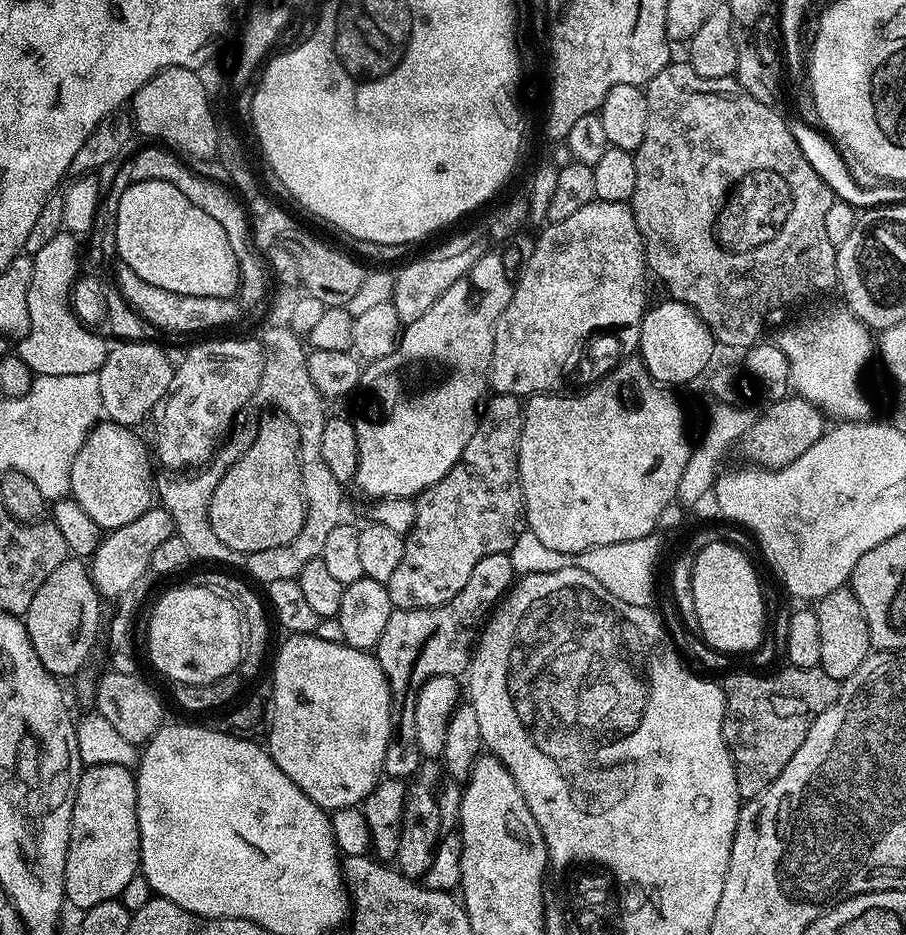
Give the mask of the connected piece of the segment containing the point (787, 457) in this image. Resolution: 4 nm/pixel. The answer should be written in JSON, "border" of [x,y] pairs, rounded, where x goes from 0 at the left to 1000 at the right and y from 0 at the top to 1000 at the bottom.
{"border":[[[871,421],[868,427],[849,431],[847,435],[843,442],[840,440],[836,444],[832,456],[828,456],[819,472],[819,480],[830,491],[827,493],[836,497],[849,501],[868,498],[876,494],[881,486],[890,486],[890,481],[894,481],[894,477],[898,477],[898,473],[903,473],[903,468],[911,464],[909,442],[884,424]]]}

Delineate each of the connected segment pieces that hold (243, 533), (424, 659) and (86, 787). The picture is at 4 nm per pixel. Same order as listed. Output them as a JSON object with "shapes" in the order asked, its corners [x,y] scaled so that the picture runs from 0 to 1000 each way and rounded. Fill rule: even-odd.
{"shapes":[[[[312,443],[296,445],[283,458],[283,467],[274,475],[274,480],[262,487],[260,493],[252,497],[230,542],[230,557],[245,584],[254,584],[259,590],[304,590],[329,575],[336,561],[336,551],[340,544],[336,540],[336,517],[331,502],[331,461],[326,451]]],[[[561,591],[536,593],[536,597],[523,605],[514,627],[510,627],[497,644],[482,650],[439,650],[430,657],[426,674],[422,674],[422,682],[413,694],[433,743],[433,788],[426,798],[425,831],[450,836],[465,821],[466,810],[457,776],[459,743],[476,723],[507,724],[515,716],[536,660],[553,645],[570,615]]],[[[135,819],[94,820],[84,842],[77,901],[71,932],[71,957],[74,966],[87,973],[108,969],[108,965],[129,961],[155,926],[155,893],[150,870],[150,831],[147,822]]]]}

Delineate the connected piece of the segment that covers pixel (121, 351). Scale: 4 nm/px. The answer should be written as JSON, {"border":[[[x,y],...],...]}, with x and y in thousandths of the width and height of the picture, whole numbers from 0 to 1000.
{"border":[[[132,366],[120,371],[117,387],[109,396],[108,413],[113,417],[114,444],[125,453],[149,459],[185,422],[190,411],[192,385],[167,366]]]}

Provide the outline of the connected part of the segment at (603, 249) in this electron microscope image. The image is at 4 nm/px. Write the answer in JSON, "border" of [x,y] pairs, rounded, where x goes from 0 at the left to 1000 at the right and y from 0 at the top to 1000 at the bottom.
{"border":[[[656,213],[653,217],[642,220],[629,233],[614,239],[606,239],[599,245],[600,249],[591,253],[585,276],[574,290],[570,309],[563,319],[563,327],[554,332],[545,355],[545,379],[541,387],[539,409],[544,420],[554,424],[573,424],[586,426],[597,421],[614,421],[619,417],[631,417],[637,413],[652,413],[663,406],[670,398],[675,397],[685,385],[692,385],[705,373],[709,340],[713,333],[711,325],[711,291],[713,295],[713,279],[711,277],[711,260],[706,253],[704,242],[698,232],[696,221],[692,217],[679,218],[668,214]]]}

